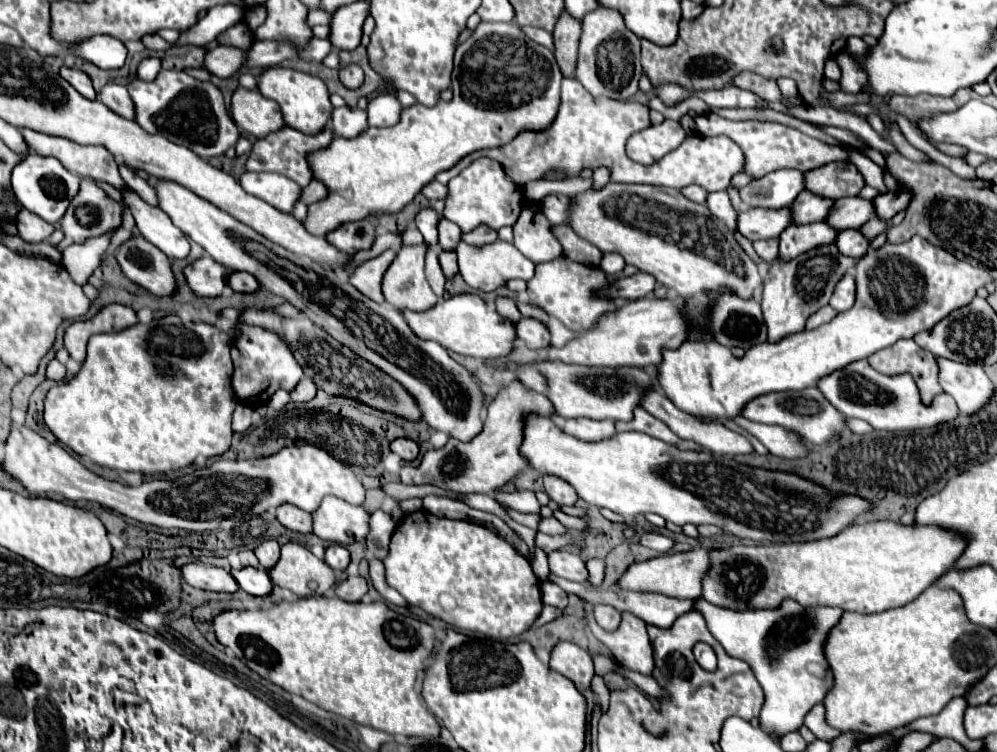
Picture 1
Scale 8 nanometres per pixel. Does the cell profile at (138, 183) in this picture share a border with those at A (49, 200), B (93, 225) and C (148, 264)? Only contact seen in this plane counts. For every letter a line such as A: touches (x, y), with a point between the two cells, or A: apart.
A: apart
B: apart
C: apart

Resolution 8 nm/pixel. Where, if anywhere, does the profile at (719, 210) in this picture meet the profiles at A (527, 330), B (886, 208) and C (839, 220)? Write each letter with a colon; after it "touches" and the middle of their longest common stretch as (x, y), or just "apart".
A: apart
B: apart
C: apart

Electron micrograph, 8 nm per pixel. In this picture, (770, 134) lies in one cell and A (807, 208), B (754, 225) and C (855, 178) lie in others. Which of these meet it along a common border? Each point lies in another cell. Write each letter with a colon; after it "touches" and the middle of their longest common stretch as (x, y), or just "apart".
A: apart
B: apart
C: touches (826, 164)

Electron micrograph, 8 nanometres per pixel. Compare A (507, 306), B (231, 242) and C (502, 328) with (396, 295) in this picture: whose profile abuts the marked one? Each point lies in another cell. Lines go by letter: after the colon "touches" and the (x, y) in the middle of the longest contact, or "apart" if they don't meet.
A: apart
B: touches (392, 307)
C: touches (418, 311)

